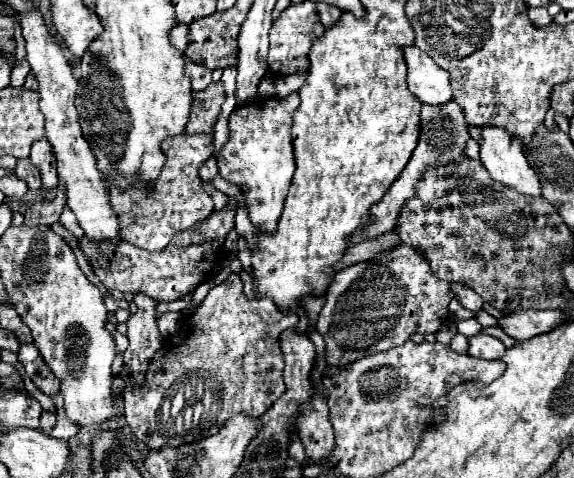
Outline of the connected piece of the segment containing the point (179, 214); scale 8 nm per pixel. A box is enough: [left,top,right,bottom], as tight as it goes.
[108,132,214,252]

